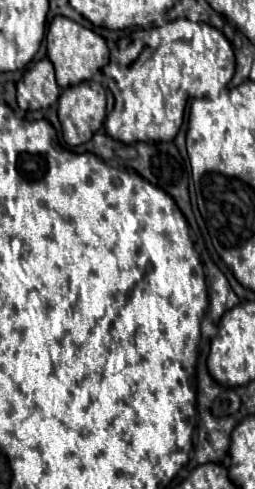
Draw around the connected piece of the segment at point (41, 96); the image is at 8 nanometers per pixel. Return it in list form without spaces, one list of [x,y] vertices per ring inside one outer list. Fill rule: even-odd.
[[[42,59],[34,63],[24,79],[18,83],[18,105],[24,111],[36,111],[50,107],[58,101],[60,89],[54,79],[54,67],[50,59]]]

